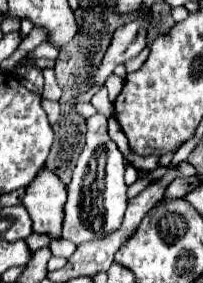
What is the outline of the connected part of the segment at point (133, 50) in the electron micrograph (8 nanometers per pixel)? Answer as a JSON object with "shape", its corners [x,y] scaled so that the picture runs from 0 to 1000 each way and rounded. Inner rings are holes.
{"shape":[[[704,60],[576,102],[576,117],[557,124],[557,145],[517,187],[507,223],[488,230],[478,258],[458,265],[458,300],[507,300],[517,279],[557,258],[557,244],[586,223],[616,223],[626,208],[675,201],[724,159],[714,131],[724,131],[724,88],[714,88]]]}

